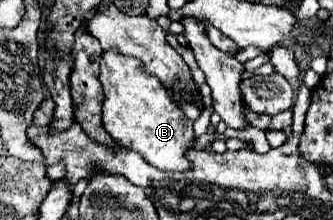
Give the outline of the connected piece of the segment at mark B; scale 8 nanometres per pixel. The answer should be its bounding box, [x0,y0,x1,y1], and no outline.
[99,49,195,171]

